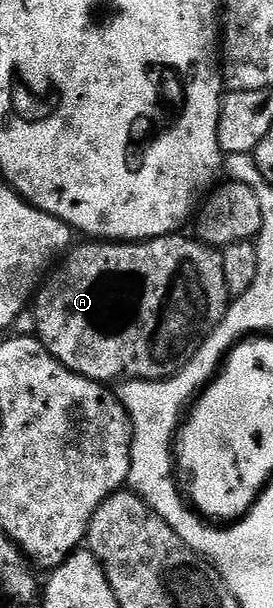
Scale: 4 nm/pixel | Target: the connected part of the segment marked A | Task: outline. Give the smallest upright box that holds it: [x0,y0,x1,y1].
[33,234,229,386]

